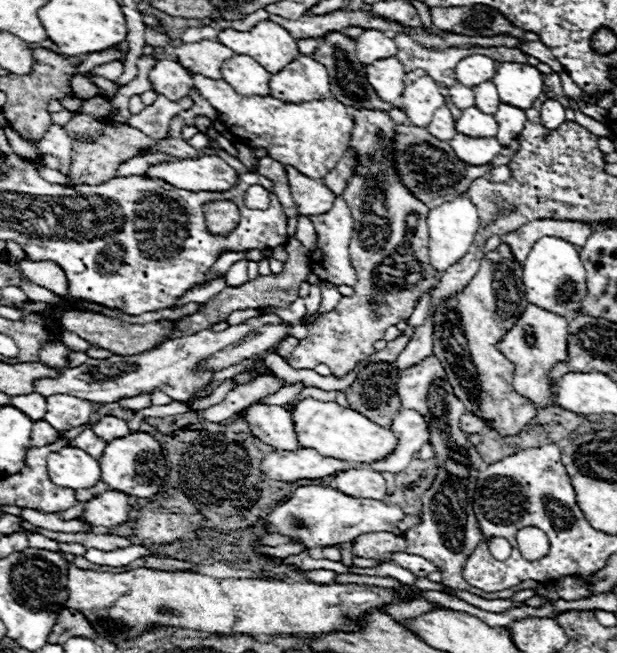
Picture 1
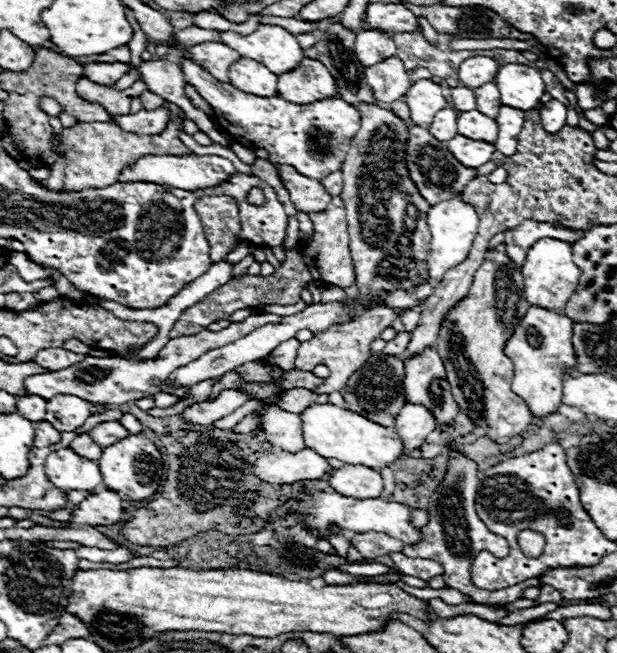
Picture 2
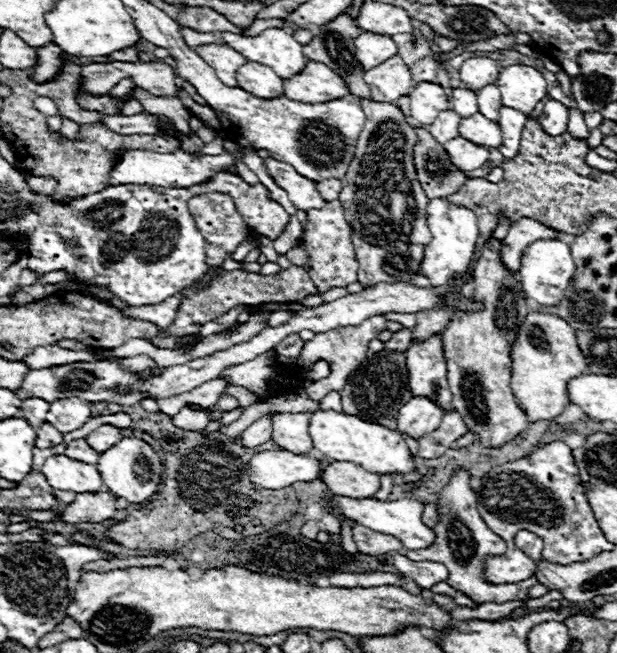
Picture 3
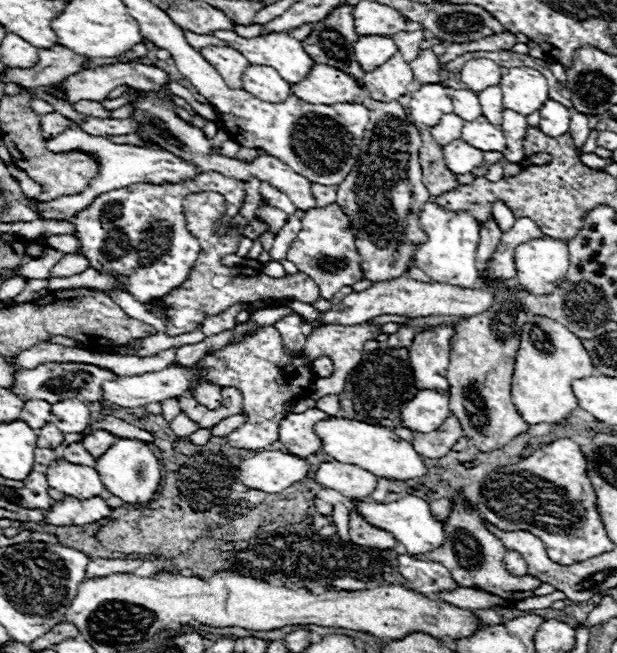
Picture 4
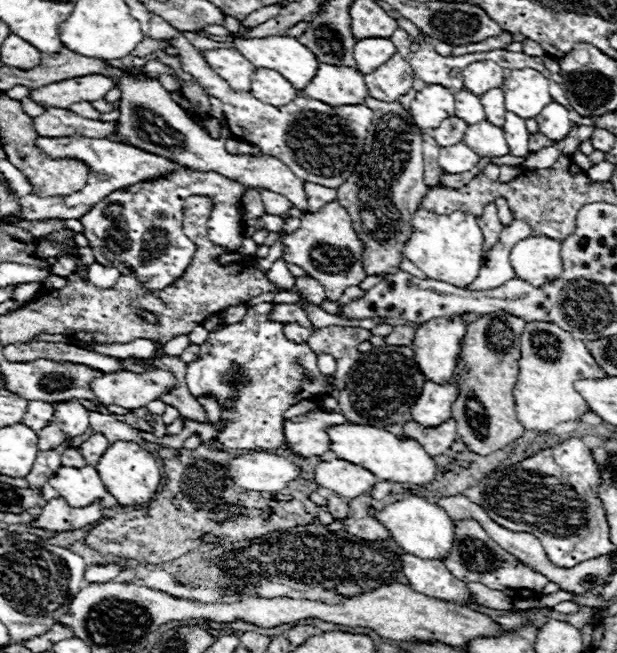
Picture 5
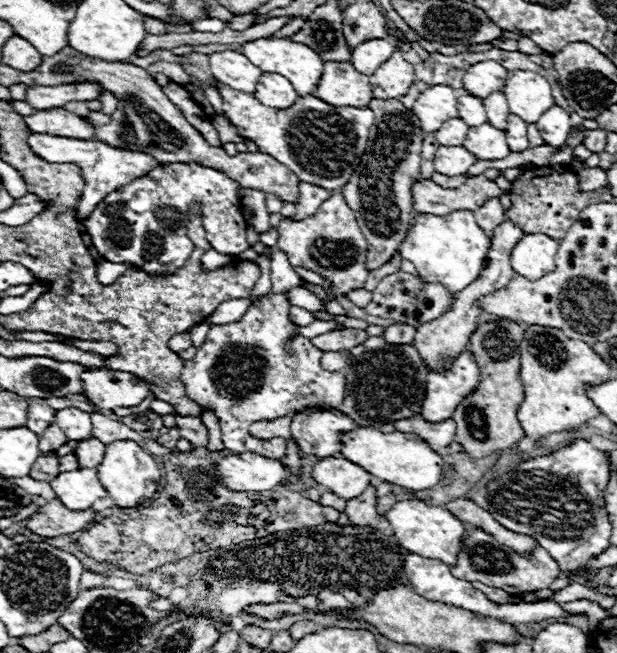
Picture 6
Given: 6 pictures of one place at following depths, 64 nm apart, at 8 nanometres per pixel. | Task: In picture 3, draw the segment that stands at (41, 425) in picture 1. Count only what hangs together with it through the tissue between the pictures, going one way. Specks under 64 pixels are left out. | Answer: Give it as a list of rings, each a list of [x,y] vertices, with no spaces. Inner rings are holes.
[[[42,424],[36,428],[36,446],[38,448],[48,448],[48,446],[58,446],[62,444],[62,434],[52,426],[52,424]]]

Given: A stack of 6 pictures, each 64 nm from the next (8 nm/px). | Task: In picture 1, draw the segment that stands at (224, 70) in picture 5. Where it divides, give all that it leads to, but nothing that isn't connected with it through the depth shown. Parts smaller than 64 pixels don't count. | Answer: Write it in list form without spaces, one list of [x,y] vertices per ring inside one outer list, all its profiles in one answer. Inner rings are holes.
[[[202,40],[194,44],[180,44],[176,46],[178,62],[186,70],[194,70],[198,74],[204,74],[206,78],[220,80],[222,78],[222,66],[228,58],[234,56],[234,50],[220,42]]]

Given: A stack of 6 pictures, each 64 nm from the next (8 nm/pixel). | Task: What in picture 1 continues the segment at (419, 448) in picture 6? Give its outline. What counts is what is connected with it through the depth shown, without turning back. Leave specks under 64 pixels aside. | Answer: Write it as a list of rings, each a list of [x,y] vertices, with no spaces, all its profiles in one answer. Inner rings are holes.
[[[306,398],[292,412],[292,418],[296,422],[296,434],[300,438],[302,448],[314,448],[324,456],[346,460],[346,462],[370,464],[370,462],[384,460],[394,452],[398,444],[390,428],[378,426],[366,416],[362,416],[360,412],[342,408],[336,402],[318,402],[314,398]]]

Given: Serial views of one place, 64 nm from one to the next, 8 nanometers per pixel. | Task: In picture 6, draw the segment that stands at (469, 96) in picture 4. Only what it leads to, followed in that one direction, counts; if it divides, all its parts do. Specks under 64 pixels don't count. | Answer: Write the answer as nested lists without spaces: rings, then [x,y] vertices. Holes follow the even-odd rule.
[[[470,94],[460,96],[458,98],[458,110],[460,110],[460,118],[464,118],[464,122],[468,122],[468,126],[480,126],[480,124],[488,122],[484,104],[476,96],[470,96]]]

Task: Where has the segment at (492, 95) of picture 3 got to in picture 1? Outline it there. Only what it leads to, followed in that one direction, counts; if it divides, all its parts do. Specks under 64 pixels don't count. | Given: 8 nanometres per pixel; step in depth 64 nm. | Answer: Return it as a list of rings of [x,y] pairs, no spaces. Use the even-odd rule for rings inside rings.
[[[488,80],[488,82],[482,82],[478,86],[472,88],[474,90],[474,100],[476,100],[476,108],[478,110],[484,110],[486,114],[494,114],[498,104],[500,104],[500,98],[498,98],[498,92],[496,92],[496,86]]]

